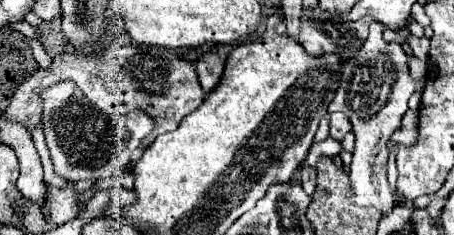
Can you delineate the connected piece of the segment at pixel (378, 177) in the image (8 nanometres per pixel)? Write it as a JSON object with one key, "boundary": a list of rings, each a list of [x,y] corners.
{"boundary":[[[372,22],[370,34],[362,48],[346,60],[342,68],[342,82],[332,104],[328,106],[328,114],[338,110],[344,112],[354,128],[356,148],[350,164],[352,200],[362,206],[372,206],[382,214],[390,214],[394,208],[394,200],[386,178],[386,142],[400,126],[400,120],[408,110],[408,98],[424,88],[424,80],[410,78],[406,52],[398,42],[384,42],[382,32],[384,26],[380,22]]]}

